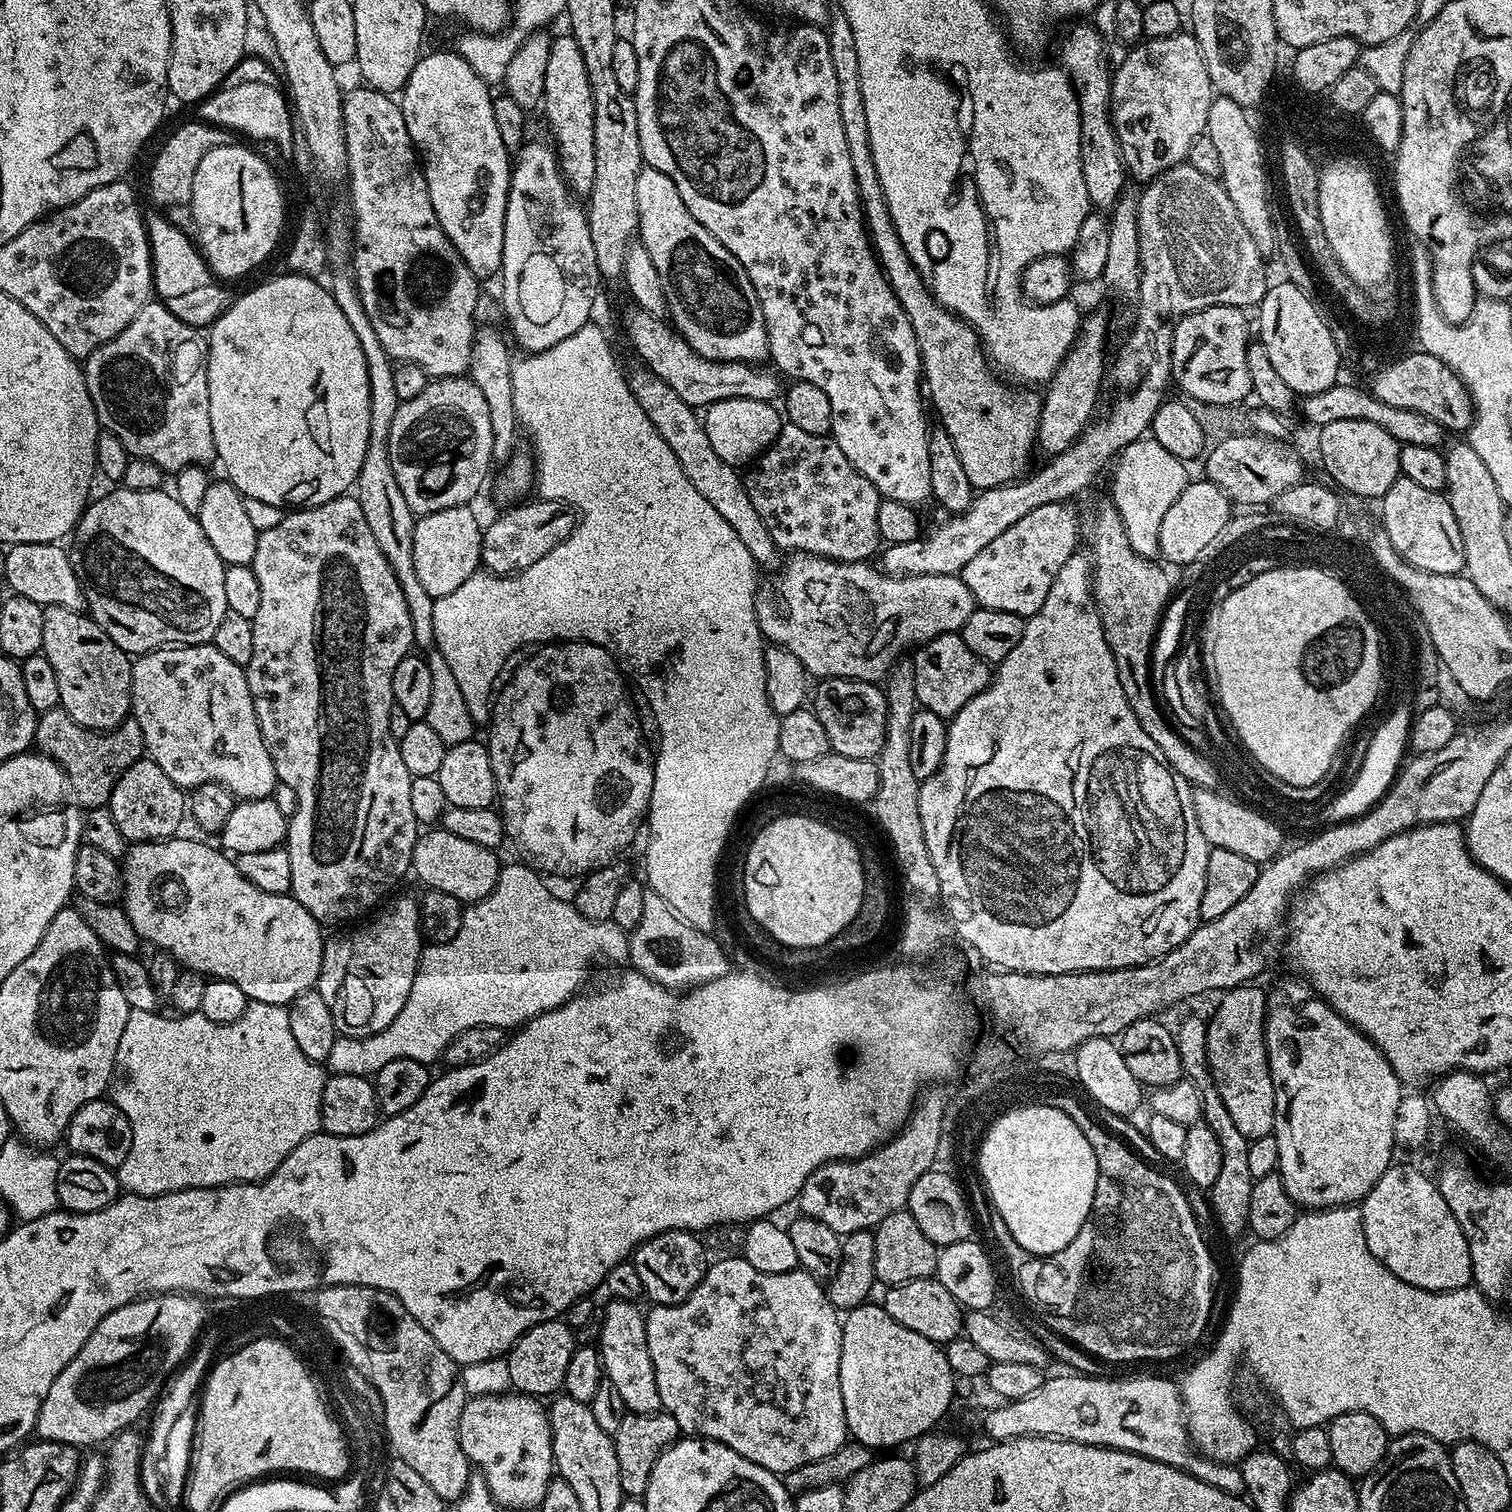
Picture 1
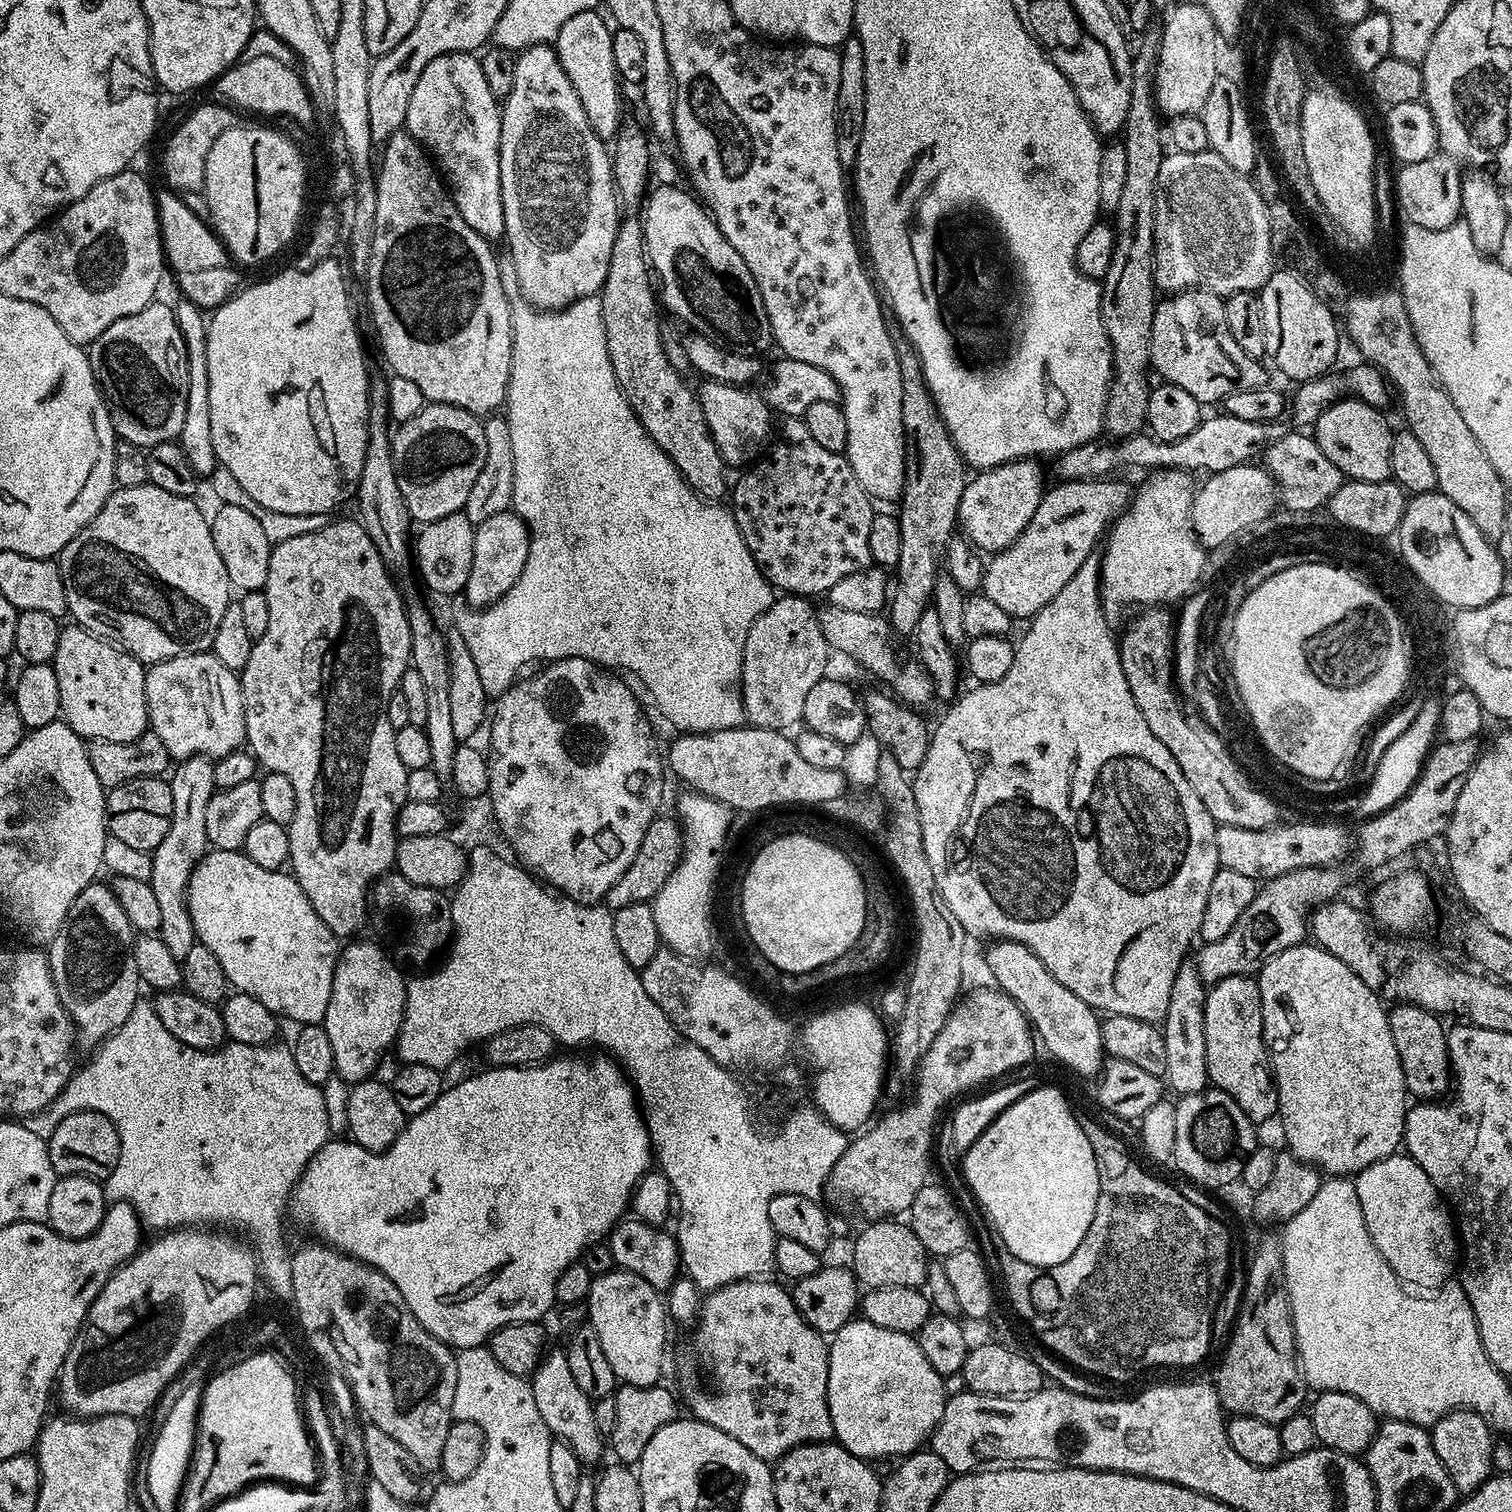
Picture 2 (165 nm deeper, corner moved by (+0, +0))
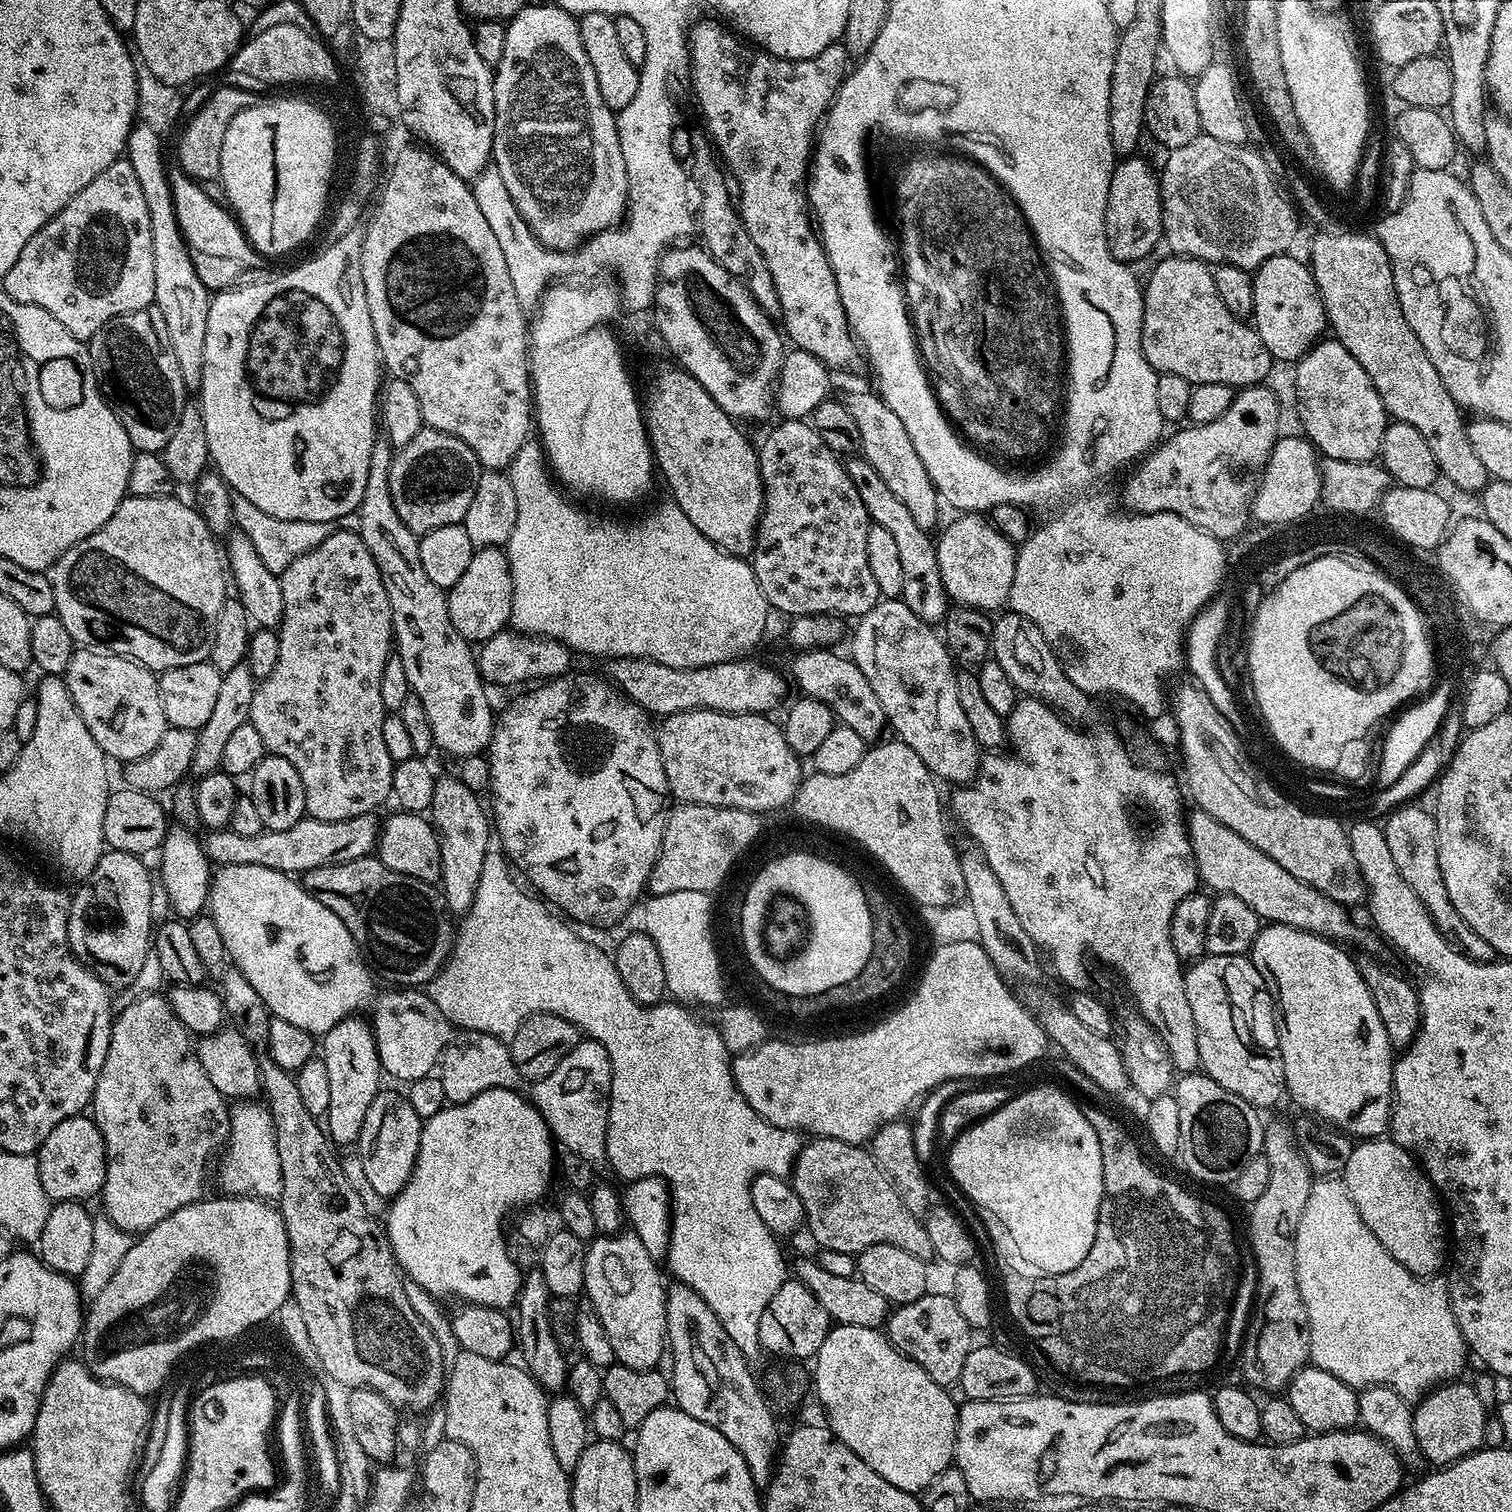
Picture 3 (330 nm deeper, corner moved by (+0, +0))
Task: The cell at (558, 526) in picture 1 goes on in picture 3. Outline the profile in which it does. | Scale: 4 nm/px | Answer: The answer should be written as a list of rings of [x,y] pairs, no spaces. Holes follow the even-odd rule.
[[[503,547],[475,549],[470,566],[466,566],[462,578],[458,578],[458,582],[447,589],[446,595],[454,630],[458,630],[458,634],[462,634],[462,638],[473,645],[479,646],[505,631],[512,619],[514,602],[514,582],[507,551]]]

